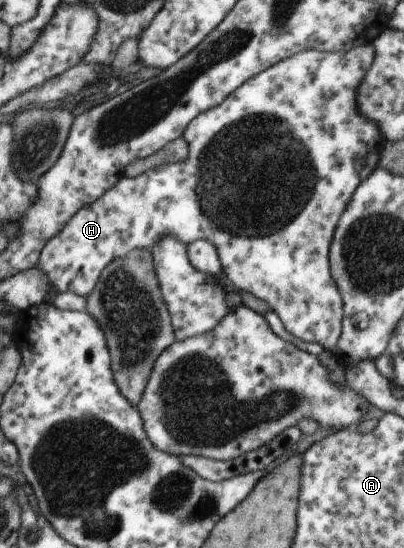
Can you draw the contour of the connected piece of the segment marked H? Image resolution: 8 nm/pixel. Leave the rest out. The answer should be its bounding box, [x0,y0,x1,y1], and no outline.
[37,41,385,354]

